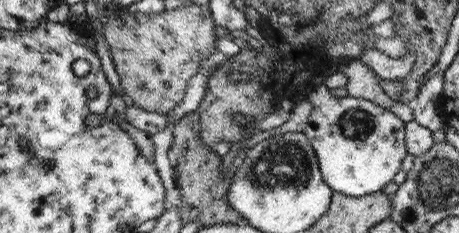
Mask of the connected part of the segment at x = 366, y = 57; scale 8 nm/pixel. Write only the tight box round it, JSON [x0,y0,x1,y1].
[360,48,417,82]

